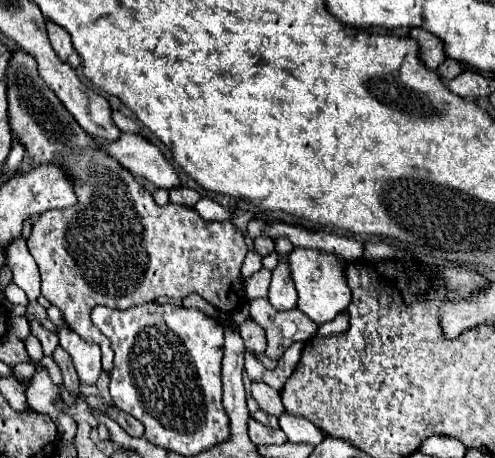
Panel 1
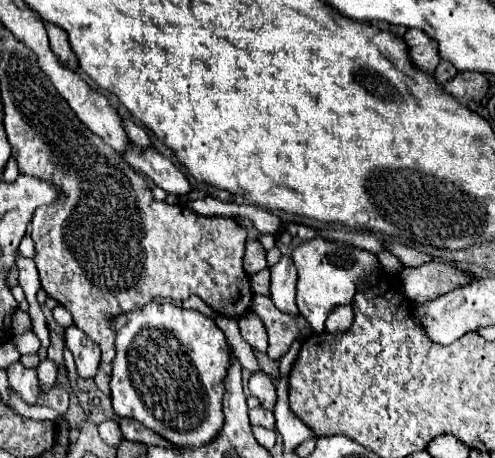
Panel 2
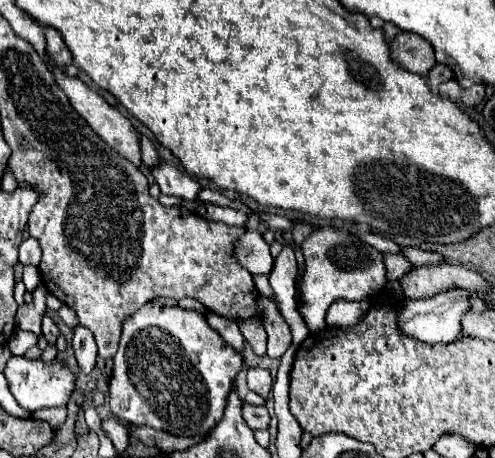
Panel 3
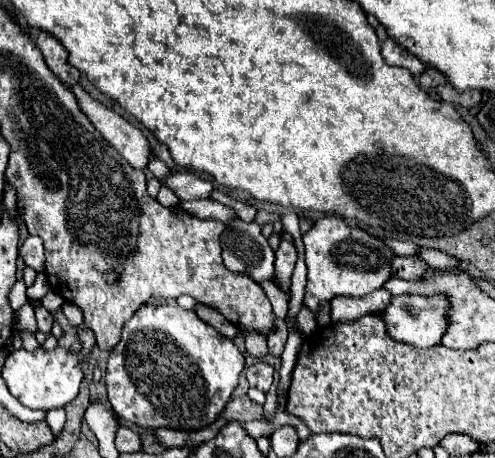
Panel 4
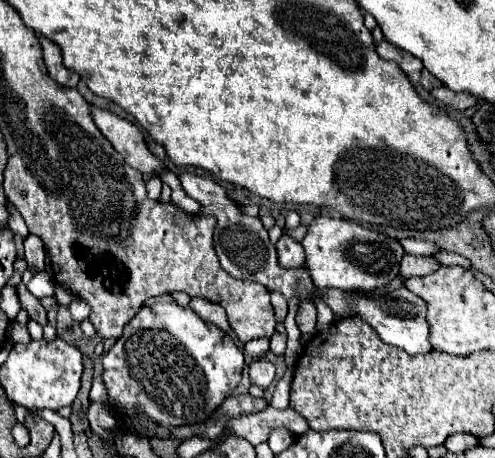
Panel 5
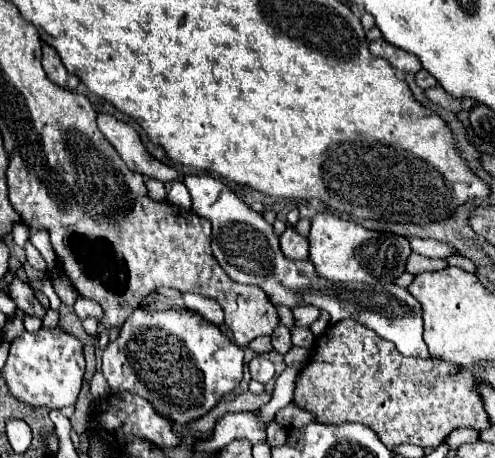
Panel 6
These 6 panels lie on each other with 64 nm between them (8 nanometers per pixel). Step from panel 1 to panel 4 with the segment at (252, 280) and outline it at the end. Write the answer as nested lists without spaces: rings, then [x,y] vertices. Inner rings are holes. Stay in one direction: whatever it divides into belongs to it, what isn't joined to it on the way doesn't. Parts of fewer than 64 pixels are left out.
[[[260,282],[260,286],[264,288],[264,292],[266,292],[266,296],[268,296],[268,300],[270,300],[270,304],[272,304],[272,308],[274,308],[274,314],[278,314],[278,316],[284,316],[286,314],[286,292],[282,292],[280,288],[276,288],[276,284],[272,284],[272,282]]]

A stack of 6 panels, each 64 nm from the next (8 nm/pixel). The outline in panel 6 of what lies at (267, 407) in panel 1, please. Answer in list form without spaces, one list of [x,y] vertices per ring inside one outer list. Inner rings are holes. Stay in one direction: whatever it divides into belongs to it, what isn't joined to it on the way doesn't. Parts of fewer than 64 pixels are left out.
[[[254,356],[248,366],[250,366],[252,378],[262,384],[266,384],[274,376],[274,364],[270,360],[266,360],[264,356]]]

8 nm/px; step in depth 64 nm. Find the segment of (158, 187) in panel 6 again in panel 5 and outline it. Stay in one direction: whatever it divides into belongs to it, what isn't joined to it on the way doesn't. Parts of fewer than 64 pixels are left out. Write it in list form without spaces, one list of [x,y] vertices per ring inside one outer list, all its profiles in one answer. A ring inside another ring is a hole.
[[[150,176],[146,182],[146,190],[148,190],[148,198],[158,200],[160,192],[162,192],[162,180],[158,176]]]

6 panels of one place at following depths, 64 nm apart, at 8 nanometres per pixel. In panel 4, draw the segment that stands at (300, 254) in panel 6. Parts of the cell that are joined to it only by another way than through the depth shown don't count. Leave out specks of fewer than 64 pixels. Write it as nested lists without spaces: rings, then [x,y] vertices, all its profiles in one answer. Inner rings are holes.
[[[282,238],[280,248],[276,250],[276,276],[278,276],[278,284],[284,292],[288,292],[288,288],[290,288],[290,276],[292,276],[296,260],[298,260],[298,252],[296,252],[294,242]]]

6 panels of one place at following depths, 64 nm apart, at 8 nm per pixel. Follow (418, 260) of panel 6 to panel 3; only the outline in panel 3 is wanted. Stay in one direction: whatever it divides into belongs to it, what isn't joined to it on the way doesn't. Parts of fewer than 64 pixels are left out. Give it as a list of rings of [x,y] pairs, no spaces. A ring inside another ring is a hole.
[[[386,254],[386,270],[388,270],[388,280],[400,280],[404,278],[408,272],[412,272],[416,266],[412,262],[408,262],[402,254]]]

